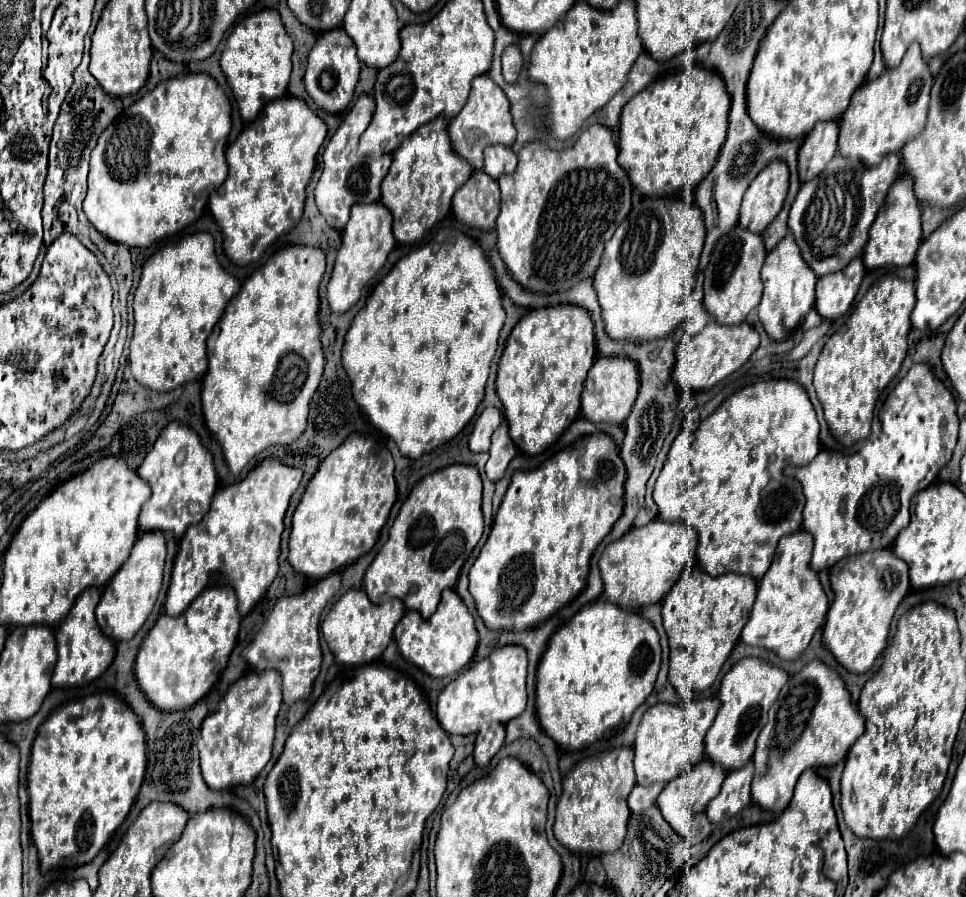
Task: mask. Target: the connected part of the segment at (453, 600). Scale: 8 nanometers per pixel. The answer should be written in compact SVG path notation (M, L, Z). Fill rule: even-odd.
M447 588L441 594L441 602L429 620L423 620L413 610L405 612L405 616L395 628L395 642L407 662L421 668L433 678L441 678L461 672L471 662L477 648L477 630L467 606L461 602L453 588Z

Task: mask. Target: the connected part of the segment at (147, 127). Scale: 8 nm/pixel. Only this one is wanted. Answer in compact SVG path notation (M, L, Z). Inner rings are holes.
M181 74L163 80L119 114L101 134L91 154L89 188L83 200L83 212L89 222L109 240L147 248L157 240L171 236L197 218L201 218L209 194L227 178L225 148L231 132L231 104L209 74Z

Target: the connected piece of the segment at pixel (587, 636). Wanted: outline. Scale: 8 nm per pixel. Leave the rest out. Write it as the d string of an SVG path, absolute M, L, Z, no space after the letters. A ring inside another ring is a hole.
M595 600L583 606L563 628L559 628L537 668L537 718L541 728L557 742L561 750L581 750L602 740L608 732L614 734L629 724L633 712L647 700L655 686L661 664L659 634L649 620L633 610L623 610L617 604Z

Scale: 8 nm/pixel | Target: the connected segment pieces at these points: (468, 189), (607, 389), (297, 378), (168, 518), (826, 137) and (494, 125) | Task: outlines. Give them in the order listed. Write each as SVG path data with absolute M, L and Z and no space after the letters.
M473 172L457 190L451 206L455 218L471 228L491 230L499 216L499 184L485 172Z
M601 356L593 362L587 374L581 394L581 412L593 424L595 422L623 424L637 398L637 390L639 390L639 370L635 362L631 362L625 356L617 356L617 358Z
M289 246L281 252L277 252L275 256L271 256L259 270L255 270L241 286L239 294L231 298L231 302L227 304L221 320L215 324L211 336L207 338L207 358L209 358L209 368L207 374L203 378L203 388L201 388L201 404L203 404L203 416L205 416L205 424L207 428L215 434L225 464L229 466L231 474L239 474L259 452L263 452L269 446L277 446L277 444L291 444L293 440L297 440L297 436L303 434L305 424L307 424L307 414L309 414L309 402L321 382L323 376L323 366L325 366L325 356L321 350L321 326L319 326L319 282L323 278L325 272L325 254L319 248L311 248L311 246Z
M171 422L159 434L137 474L151 486L151 498L143 504L139 514L139 528L143 532L161 530L181 538L191 524L201 522L217 490L217 474L211 454L203 448L199 436L179 422Z
M817 122L817 126L805 136L797 156L801 182L809 182L825 170L829 160L837 154L837 136L837 122Z
M481 74L473 80L473 88L467 98L467 104L457 114L457 118L449 122L447 130L449 130L453 150L457 150L457 154L463 156L475 170L483 168L485 146L493 146L493 144L513 146L515 136L517 136L517 130L513 126L511 112L509 112L509 100L505 98L503 90L495 86L495 82L487 74Z

